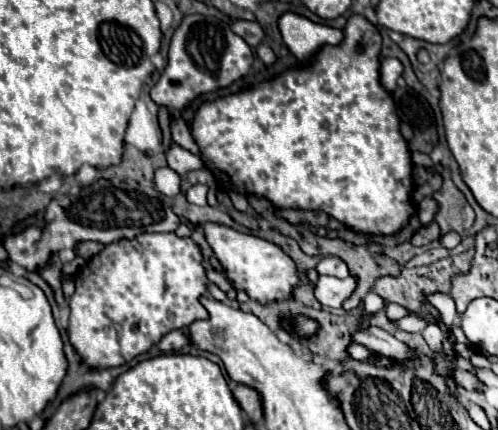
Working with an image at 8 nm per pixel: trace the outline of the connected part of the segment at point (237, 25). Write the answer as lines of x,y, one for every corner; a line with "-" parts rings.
233,20
231,22
231,30
241,36
251,48
255,48
261,40
263,40
263,30
257,22
249,22
249,20

